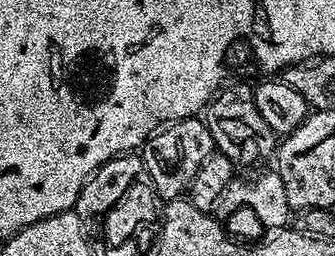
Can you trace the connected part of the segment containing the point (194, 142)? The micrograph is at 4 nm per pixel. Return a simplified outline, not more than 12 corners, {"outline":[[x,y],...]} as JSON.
{"outline":[[174,120],[139,155],[162,201],[184,197],[213,155],[209,125]]}

